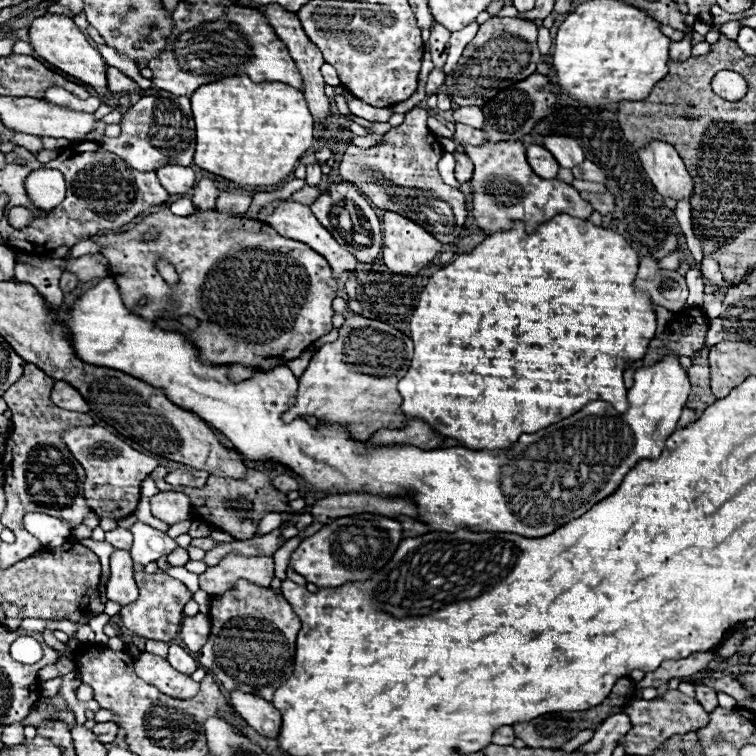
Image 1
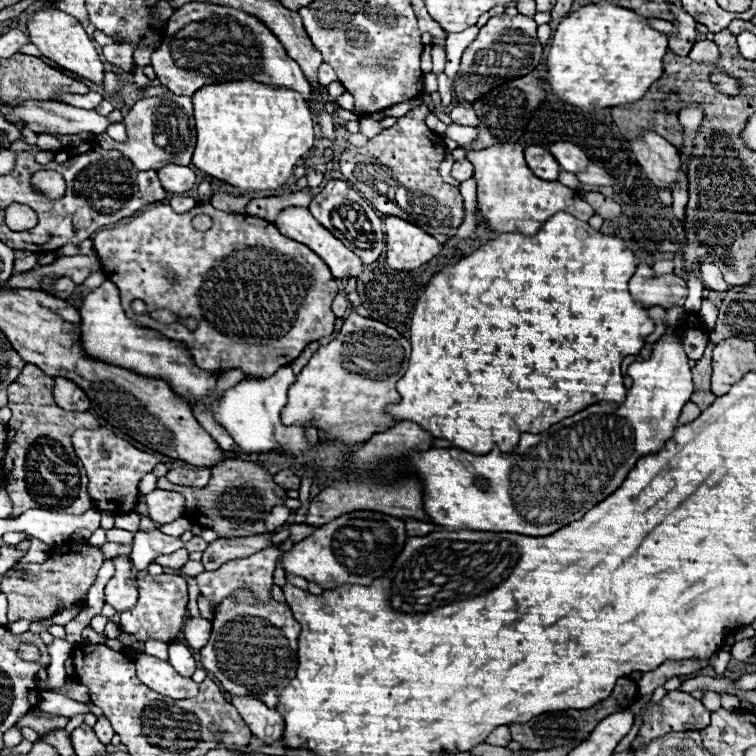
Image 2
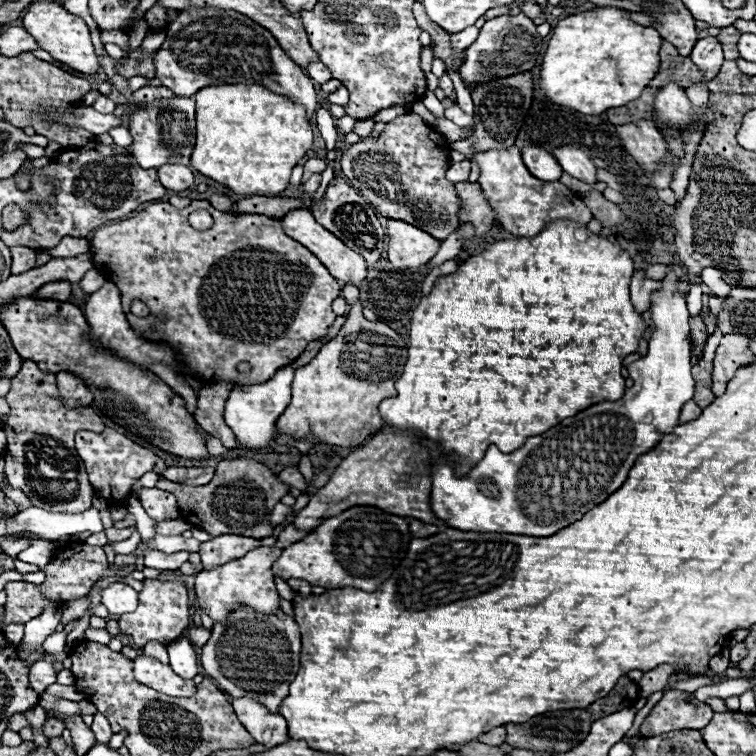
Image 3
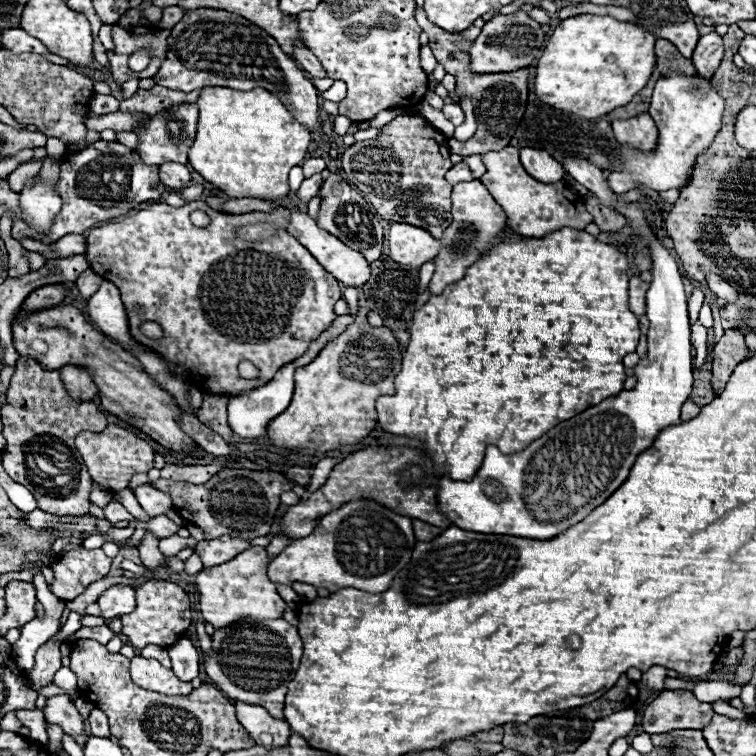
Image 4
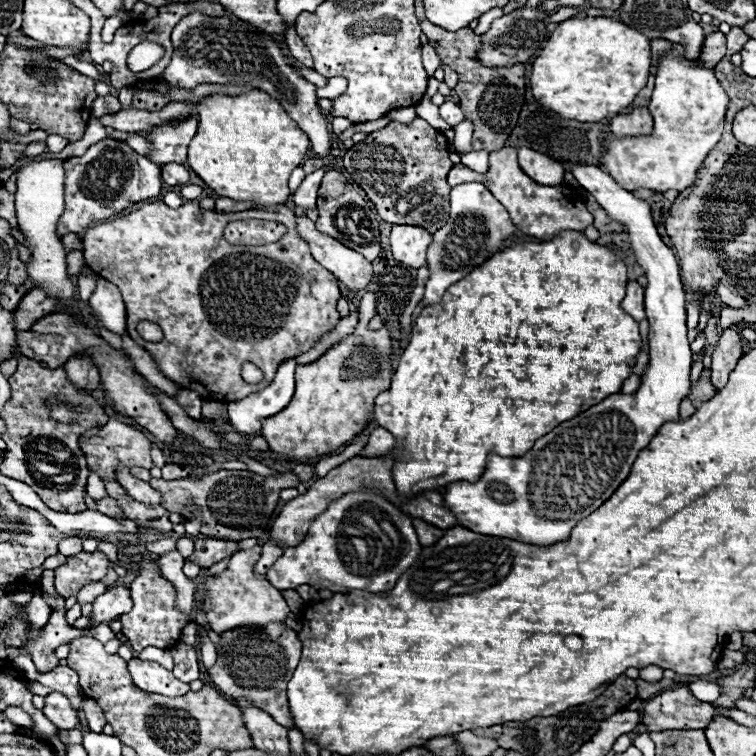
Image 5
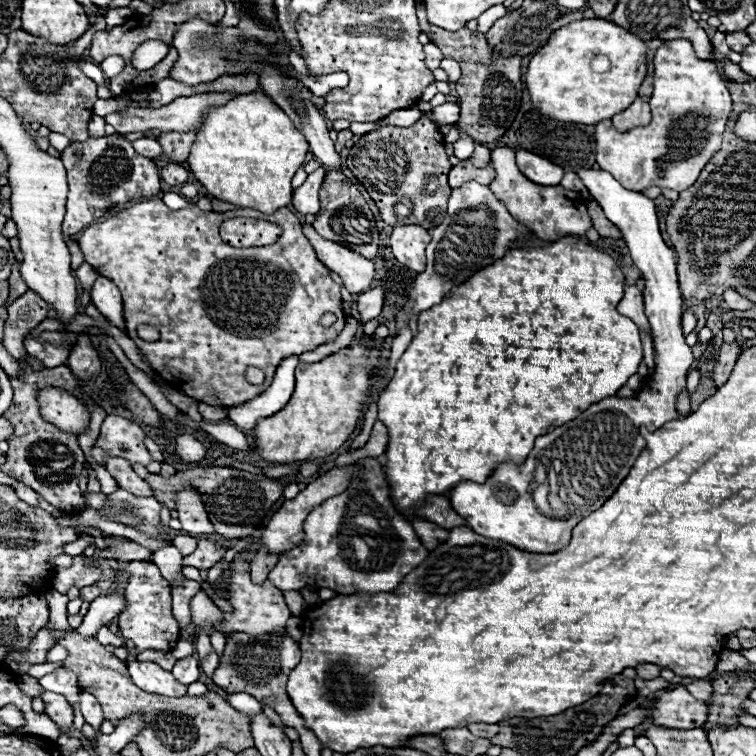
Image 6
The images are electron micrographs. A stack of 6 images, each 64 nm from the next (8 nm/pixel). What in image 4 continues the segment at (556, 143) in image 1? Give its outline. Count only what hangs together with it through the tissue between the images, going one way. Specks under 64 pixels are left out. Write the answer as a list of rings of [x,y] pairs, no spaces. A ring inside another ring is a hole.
[[[566,158],[564,168],[574,180],[594,192],[602,204],[630,220],[636,240],[644,242],[650,250],[652,282],[646,292],[646,316],[650,320],[648,358],[634,366],[634,376],[638,378],[634,390],[624,390],[618,396],[606,398],[598,406],[564,420],[522,452],[500,454],[496,446],[488,446],[482,468],[472,482],[456,482],[446,476],[440,478],[438,508],[462,530],[534,540],[550,540],[558,536],[584,520],[588,512],[618,490],[628,478],[634,458],[652,446],[664,426],[680,422],[680,406],[692,392],[690,322],[686,292],[674,256],[654,236],[642,206],[638,202],[620,200],[600,168],[578,158]],[[494,480],[502,484],[504,492],[494,492]]]

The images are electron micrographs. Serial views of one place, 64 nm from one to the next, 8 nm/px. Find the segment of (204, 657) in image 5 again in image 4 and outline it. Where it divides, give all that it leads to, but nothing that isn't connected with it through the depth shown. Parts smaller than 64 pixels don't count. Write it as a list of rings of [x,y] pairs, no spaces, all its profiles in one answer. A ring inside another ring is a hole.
[[[196,624],[195,627],[198,635],[200,648],[204,655],[208,655],[212,649],[211,637],[206,633],[204,624]]]

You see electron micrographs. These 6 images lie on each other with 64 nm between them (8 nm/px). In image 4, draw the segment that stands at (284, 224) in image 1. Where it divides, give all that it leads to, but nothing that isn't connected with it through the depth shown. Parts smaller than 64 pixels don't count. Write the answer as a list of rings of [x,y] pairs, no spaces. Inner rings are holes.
[[[292,212],[292,220],[288,224],[288,232],[292,236],[296,236],[310,252],[312,256],[342,284],[346,286],[354,286],[360,288],[362,284],[366,284],[370,280],[370,264],[366,262],[366,258],[360,252],[354,252],[352,248],[348,248],[346,244],[342,244],[336,236],[330,236],[328,232],[324,232],[322,228],[316,226],[316,222],[304,214],[304,212]]]

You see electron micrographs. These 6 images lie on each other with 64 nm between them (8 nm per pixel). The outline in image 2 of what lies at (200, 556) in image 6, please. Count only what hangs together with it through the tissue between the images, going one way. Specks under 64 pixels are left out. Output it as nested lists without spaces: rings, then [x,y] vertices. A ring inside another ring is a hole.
[[[248,536],[248,538],[218,538],[208,544],[202,552],[202,564],[206,570],[220,568],[222,562],[234,560],[234,556],[250,556],[258,550],[272,546],[270,536]]]

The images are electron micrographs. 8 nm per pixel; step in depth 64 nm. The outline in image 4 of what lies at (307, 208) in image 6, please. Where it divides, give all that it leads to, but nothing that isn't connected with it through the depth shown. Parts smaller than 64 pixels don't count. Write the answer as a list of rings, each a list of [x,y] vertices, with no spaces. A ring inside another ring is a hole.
[[[314,174],[314,176],[306,178],[306,180],[302,182],[300,190],[296,192],[298,200],[300,200],[300,202],[304,202],[304,204],[308,204],[308,202],[310,202],[310,200],[312,200],[312,198],[318,194],[320,184],[322,184],[322,174]]]

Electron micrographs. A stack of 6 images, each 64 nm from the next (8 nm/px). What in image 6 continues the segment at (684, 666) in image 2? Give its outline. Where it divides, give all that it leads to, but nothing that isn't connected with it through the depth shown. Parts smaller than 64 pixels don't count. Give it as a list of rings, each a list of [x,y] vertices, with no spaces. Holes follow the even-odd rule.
[[[640,664],[640,666],[636,666],[634,670],[636,670],[636,674],[638,674],[640,678],[644,678],[644,680],[650,680],[650,678],[660,676],[660,668],[654,666],[654,664]]]

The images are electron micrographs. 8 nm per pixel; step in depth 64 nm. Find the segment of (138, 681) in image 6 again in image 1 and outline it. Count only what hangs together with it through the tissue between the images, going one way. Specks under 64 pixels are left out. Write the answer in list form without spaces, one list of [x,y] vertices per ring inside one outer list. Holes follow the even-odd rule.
[[[142,652],[136,658],[134,668],[142,680],[156,686],[162,694],[174,698],[194,698],[198,694],[198,682],[186,674],[178,674],[178,670],[174,670],[166,658]]]

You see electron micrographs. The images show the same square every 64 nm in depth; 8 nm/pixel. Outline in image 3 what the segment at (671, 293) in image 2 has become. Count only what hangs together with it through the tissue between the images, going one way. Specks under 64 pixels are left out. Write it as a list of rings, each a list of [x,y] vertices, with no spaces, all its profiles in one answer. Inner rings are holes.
[[[644,270],[634,272],[632,282],[630,282],[630,298],[632,306],[642,314],[650,308],[650,294],[660,286],[658,280],[648,280],[644,278]]]

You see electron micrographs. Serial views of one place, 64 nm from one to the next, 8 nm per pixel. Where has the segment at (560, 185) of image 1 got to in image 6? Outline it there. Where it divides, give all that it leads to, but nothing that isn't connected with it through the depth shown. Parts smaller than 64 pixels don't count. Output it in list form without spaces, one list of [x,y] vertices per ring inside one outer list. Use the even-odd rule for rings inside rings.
[[[494,148],[492,164],[496,168],[496,178],[490,184],[492,192],[506,204],[510,214],[514,214],[518,220],[522,220],[522,224],[528,226],[538,238],[558,240],[564,236],[582,236],[582,234],[586,234],[586,230],[592,228],[592,222],[586,212],[586,204],[582,204],[582,198],[562,186],[538,186],[538,184],[530,182],[518,170],[512,148]]]

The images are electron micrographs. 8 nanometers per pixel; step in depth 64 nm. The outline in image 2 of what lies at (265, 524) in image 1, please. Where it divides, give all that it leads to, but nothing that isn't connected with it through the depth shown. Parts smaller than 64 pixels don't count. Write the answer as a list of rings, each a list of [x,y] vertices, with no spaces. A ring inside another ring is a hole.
[[[286,506],[274,508],[274,510],[266,516],[266,528],[268,528],[270,532],[274,532],[278,526],[284,526],[284,524],[286,524],[286,520],[288,520],[290,514],[292,514],[292,510],[286,508]]]

